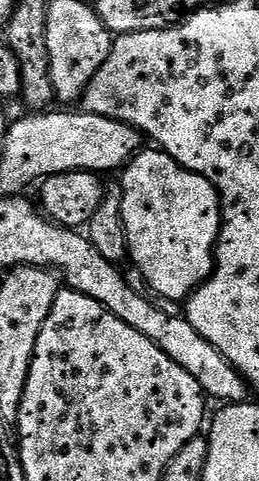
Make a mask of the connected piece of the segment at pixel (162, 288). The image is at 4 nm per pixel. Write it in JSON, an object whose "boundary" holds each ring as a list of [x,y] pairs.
{"boundary":[[[145,148],[138,152],[120,175],[119,193],[129,241],[129,258],[141,269],[142,276],[149,281],[158,299],[184,303],[198,286],[209,281],[213,273],[217,237],[221,231],[221,197],[211,180],[183,168],[164,150],[149,149],[153,150]]]}

